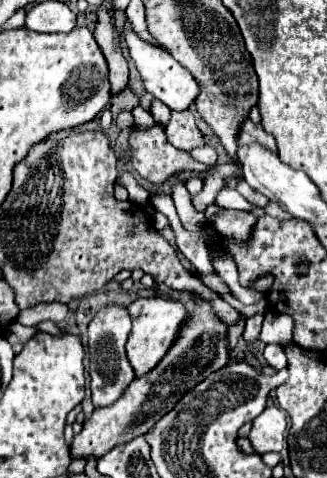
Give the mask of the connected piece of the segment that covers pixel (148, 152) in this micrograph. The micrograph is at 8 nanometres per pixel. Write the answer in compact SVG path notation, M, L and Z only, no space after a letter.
M154 124L152 128L146 128L146 130L138 130L138 128L132 128L130 132L130 138L128 138L128 148L126 148L126 156L132 164L132 168L148 182L152 182L154 186L160 186L162 182L166 182L170 176L178 174L180 170L190 170L194 174L200 174L204 170L204 164L196 162L190 152L186 150L178 150L174 148L168 140L166 140L166 132L162 126Z

